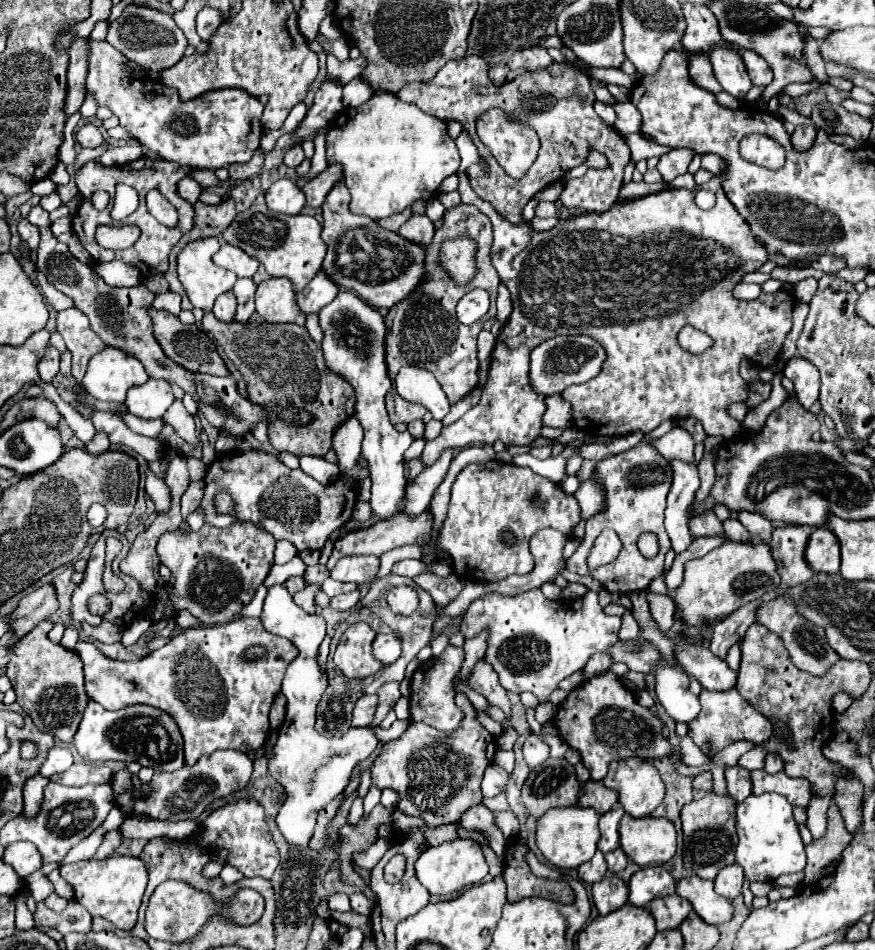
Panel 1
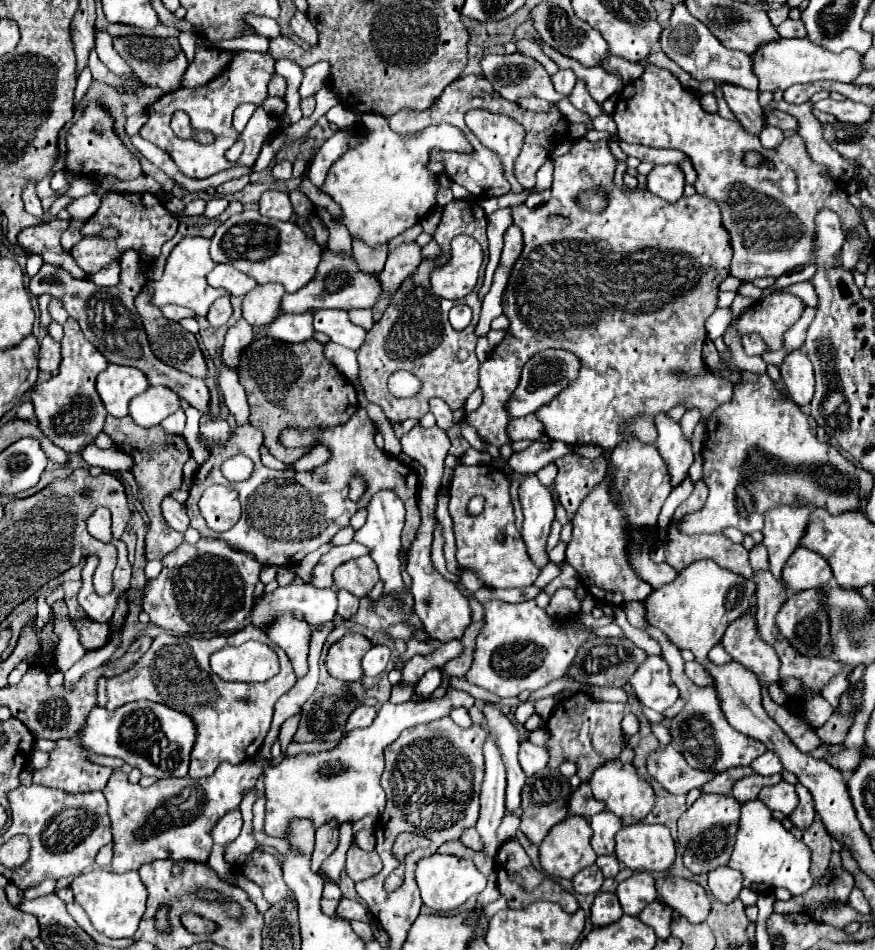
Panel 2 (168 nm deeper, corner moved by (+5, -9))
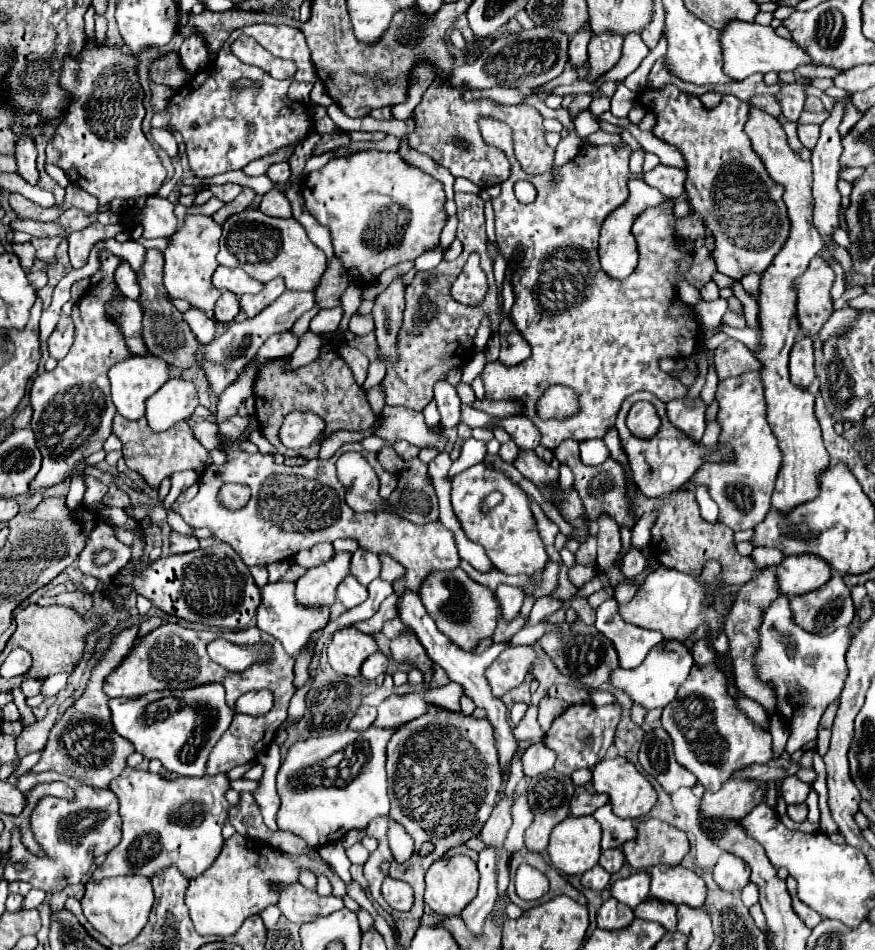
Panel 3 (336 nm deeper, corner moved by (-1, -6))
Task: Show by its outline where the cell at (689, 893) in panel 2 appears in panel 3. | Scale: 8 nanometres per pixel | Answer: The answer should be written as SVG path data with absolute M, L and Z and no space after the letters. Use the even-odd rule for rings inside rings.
M656 865L650 871L652 883L650 883L650 895L668 901L674 905L690 905L694 909L704 907L708 887L694 871L684 869L682 865L668 867L668 865Z

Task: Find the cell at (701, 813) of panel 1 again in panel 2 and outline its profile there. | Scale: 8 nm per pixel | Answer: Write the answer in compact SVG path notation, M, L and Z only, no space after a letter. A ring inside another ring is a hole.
M702 794L678 820L678 842L684 848L684 864L694 874L710 872L712 868L726 866L732 854L734 836L738 830L742 804L734 796Z

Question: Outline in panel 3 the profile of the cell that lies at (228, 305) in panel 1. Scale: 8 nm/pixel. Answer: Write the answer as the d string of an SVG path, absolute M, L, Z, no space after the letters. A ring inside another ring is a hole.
M224 291L222 297L216 301L216 307L214 307L214 317L218 323L222 325L230 325L234 321L234 317L238 315L240 311L240 303L238 303L238 297L230 291Z

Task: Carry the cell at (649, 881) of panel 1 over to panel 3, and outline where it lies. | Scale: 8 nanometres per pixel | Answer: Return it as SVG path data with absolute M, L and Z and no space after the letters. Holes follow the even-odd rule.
M638 871L626 879L618 879L612 885L612 897L620 903L636 909L650 895L650 875L646 871Z

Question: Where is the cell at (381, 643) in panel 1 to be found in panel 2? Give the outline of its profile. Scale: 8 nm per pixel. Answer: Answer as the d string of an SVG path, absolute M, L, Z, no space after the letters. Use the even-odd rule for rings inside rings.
M384 644L372 646L362 658L364 676L378 676L380 672L386 670L388 660L390 660L390 648L388 646L384 646Z

